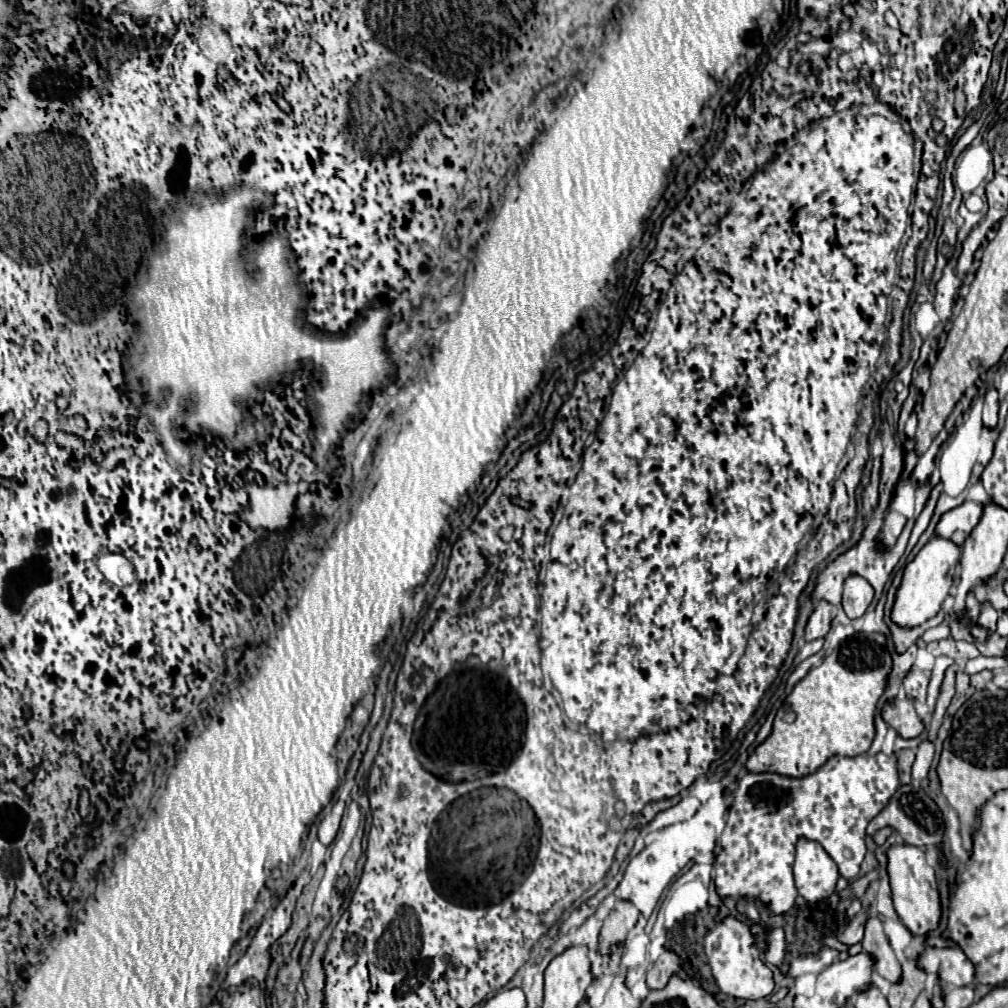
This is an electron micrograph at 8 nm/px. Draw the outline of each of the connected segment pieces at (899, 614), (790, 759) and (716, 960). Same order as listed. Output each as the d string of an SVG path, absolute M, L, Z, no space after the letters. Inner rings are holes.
M933 537L917 555L911 563L907 563L901 585L895 593L895 603L891 609L891 621L899 627L913 629L927 619L935 617L941 609L943 599L949 595L953 577L955 577L955 567L959 565L959 547L947 539Z
M857 633L845 639L833 653L829 653L819 667L813 667L787 695L787 709L795 713L795 721L773 721L773 729L769 737L755 747L755 751L747 759L747 769L761 773L773 771L787 777L803 777L817 771L829 757L845 755L855 757L869 749L875 737L875 705L881 693L885 691L887 675L891 671L891 657L885 647L885 637L881 633Z
M755 905L747 909L747 919L737 921L735 917L723 919L707 937L705 937L705 955L709 959L713 977L719 989L737 999L763 999L773 991L773 973L763 963L763 941L765 935L751 935L749 921L759 921L759 913Z

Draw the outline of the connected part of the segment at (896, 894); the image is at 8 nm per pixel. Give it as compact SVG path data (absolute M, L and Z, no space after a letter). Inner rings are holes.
M897 843L891 845L887 851L887 873L891 879L891 893L893 905L901 921L913 935L925 935L937 929L941 919L941 903L939 903L939 889L935 881L933 867L925 861L925 851L921 847Z

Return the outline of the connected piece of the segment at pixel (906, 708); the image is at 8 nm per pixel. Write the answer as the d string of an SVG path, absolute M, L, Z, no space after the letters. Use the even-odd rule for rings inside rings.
M893 699L883 707L883 721L893 727L903 739L917 737L923 731L923 723L915 713L909 699Z

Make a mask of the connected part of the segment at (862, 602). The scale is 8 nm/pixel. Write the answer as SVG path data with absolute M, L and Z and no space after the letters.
M847 577L843 593L843 609L849 619L857 619L865 613L873 599L873 587L863 577Z

